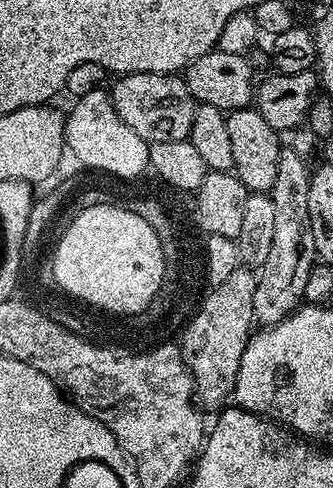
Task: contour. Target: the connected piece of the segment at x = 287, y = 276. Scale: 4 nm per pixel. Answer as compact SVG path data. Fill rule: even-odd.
M280 147L277 158L277 179L270 190L273 202L273 243L265 262L258 265L253 290L253 310L260 325L276 324L304 303L305 282L309 270L317 263L313 225L309 223L309 182L312 169L295 148Z

